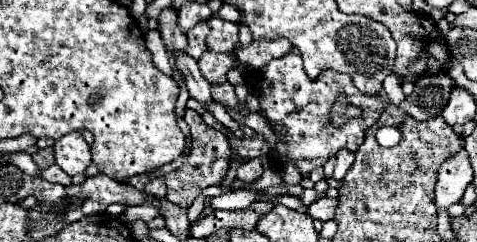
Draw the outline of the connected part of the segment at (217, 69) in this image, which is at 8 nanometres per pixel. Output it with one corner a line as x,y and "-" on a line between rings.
206,51
206,55
202,55
202,59
198,59
198,65
210,85
222,85
228,81
226,73
232,67
238,67
238,61
230,55
218,55
218,53

